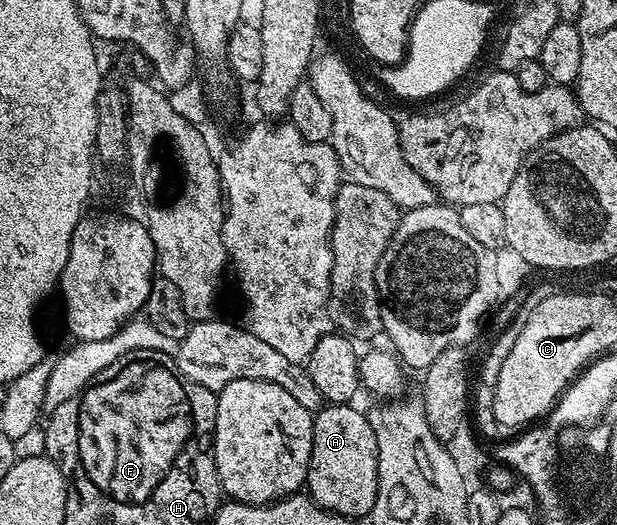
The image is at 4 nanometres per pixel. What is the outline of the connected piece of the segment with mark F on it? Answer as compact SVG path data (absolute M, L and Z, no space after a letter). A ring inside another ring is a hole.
M152 350L125 352L125 357L131 360L131 368L117 378L117 389L107 386L103 388L107 396L101 392L99 396L97 392L87 396L87 402L91 400L87 416L93 416L89 416L89 420L85 416L83 430L109 430L113 434L113 444L95 452L93 462L99 462L99 468L91 472L93 480L113 490L119 498L125 498L125 508L145 506L151 500L155 502L155 494L165 482L157 480L157 476L169 464L175 450L195 450L195 408L187 392L195 382L179 371L176 361L173 364L163 362L166 355ZM111 402L115 402L115 406L119 404L119 410L103 410L103 404L109 408Z

